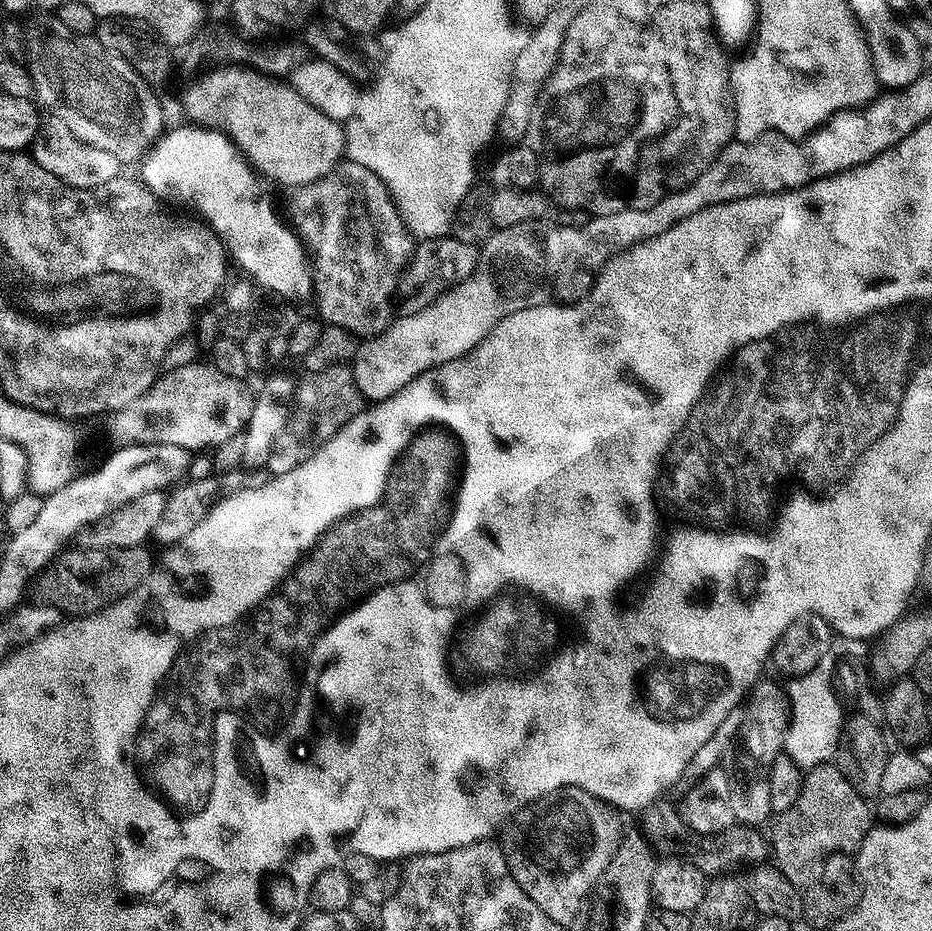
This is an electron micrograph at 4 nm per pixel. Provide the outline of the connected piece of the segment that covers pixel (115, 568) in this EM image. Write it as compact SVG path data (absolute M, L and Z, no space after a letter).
M81 546L77 552L68 550L39 577L38 584L41 584L48 591L48 596L46 596L48 605L59 610L65 617L91 616L93 612L100 612L103 608L110 607L115 600L121 600L123 596L130 594L152 573L154 556L152 560L150 549L151 547L148 546L138 548L90 548Z

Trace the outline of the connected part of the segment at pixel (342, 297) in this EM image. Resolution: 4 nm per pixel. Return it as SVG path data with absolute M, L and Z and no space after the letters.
M342 162L318 182L303 184L295 189L291 196L286 214L310 257L310 267L314 273L314 301L321 316L319 319L325 325L341 328L353 338L382 335L394 319L394 301L398 296L400 277L412 261L414 251L414 237L398 206L392 201L388 187L380 181L378 174L366 166Z

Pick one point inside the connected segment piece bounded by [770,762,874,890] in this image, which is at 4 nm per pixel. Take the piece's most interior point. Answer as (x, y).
(829, 816)

